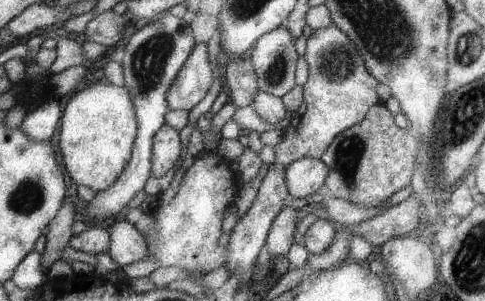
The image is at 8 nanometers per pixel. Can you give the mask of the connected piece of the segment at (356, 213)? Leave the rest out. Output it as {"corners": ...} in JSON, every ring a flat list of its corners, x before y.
{"corners":[[403,187,389,198,389,202,381,202,377,206,364,207,361,205,351,204,342,198,333,198,326,194,320,194,316,199,326,210,332,221,342,225,359,225,361,222,371,220,396,206,398,203,406,200,412,194,411,188]]}

